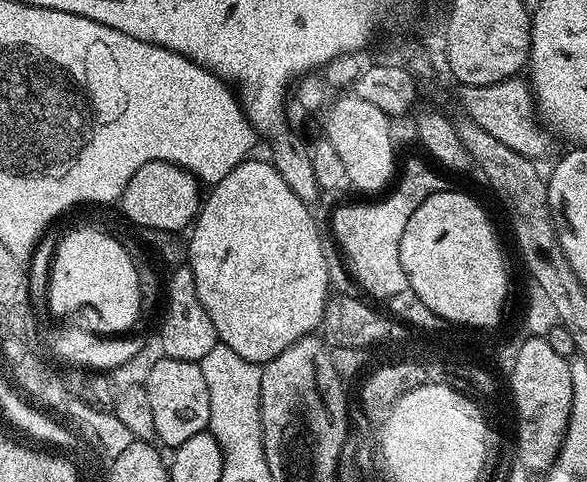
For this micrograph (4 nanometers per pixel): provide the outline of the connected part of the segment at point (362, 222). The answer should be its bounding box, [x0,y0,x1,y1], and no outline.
[331,161,444,303]

